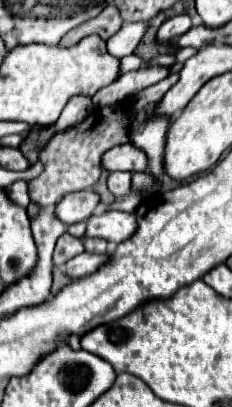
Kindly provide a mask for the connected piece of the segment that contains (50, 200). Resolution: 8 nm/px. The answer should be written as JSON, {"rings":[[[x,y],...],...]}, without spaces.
{"rings":[[[117,104],[109,108],[95,108],[77,126],[55,134],[39,154],[41,162],[45,164],[45,172],[35,180],[29,180],[31,200],[41,206],[55,206],[55,202],[59,202],[65,194],[91,188],[101,176],[101,154],[113,146],[129,142],[129,124],[131,112],[125,108],[125,104]]]}

